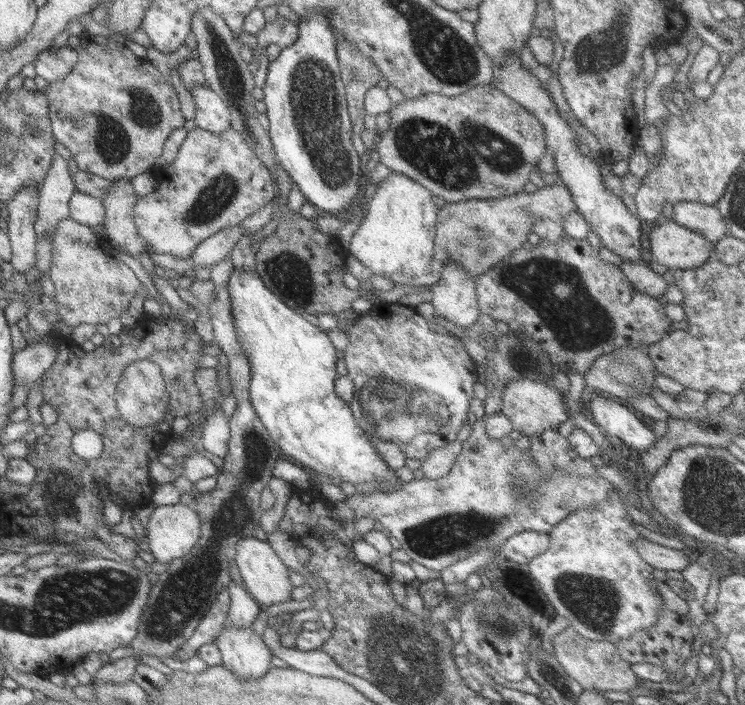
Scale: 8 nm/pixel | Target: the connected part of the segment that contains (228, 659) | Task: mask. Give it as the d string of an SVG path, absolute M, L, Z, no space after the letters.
M227 620L212 640L220 655L220 666L239 680L256 680L271 667L272 655L251 627L231 627Z

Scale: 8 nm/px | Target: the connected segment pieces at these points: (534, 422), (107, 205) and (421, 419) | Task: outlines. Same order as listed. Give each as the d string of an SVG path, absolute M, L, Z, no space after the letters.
M510 380L501 394L499 412L505 415L513 430L521 436L537 435L547 429L556 429L559 424L567 421L567 408L564 404L565 396L560 394L549 383L534 380Z
M129 179L109 180L110 190L103 203L102 227L107 234L105 243L137 258L141 252L149 252L145 239L137 233L132 212L138 196L134 194Z
M384 301L373 303L365 313L359 314L353 322L353 326L345 334L347 336L347 344L342 350L341 358L345 362L347 378L353 382L354 386L353 397L351 397L348 404L353 418L365 435L369 435L379 441L393 443L397 448L400 448L402 454L405 454L407 458L415 458L415 460L427 457L429 449L443 447L456 440L456 433L466 423L467 402L472 398L473 386L475 386L477 371L480 368L471 361L471 358L463 349L463 344L457 337L448 332L443 336L443 334L436 334L433 330L429 330L423 317L412 307L397 305L396 303L386 303Z

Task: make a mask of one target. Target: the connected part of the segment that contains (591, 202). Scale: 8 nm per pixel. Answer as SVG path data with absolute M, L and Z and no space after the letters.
M510 55L504 66L495 70L491 84L494 88L505 94L510 100L521 106L526 112L535 116L544 131L544 146L546 153L554 159L554 167L561 182L573 198L577 213L583 217L587 226L603 246L617 254L622 262L637 261L643 262L640 258L641 246L639 245L640 222L638 218L627 210L619 197L614 196L601 185L601 176L599 175L599 166L591 158L579 154L579 146L575 142L575 136L566 126L564 120L559 117L557 108L545 90L545 86L539 83L531 74L521 67L517 55Z

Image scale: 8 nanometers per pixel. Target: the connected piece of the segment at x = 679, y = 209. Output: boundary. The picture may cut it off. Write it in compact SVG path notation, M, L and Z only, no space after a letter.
M679 201L672 204L670 220L697 234L705 240L716 243L725 235L729 235L723 218L714 205L699 204L695 201Z

